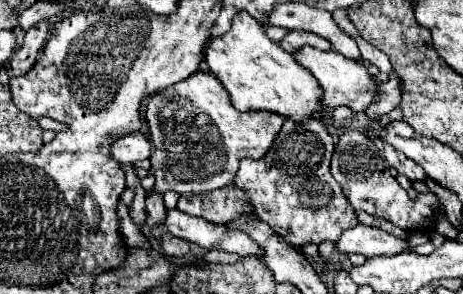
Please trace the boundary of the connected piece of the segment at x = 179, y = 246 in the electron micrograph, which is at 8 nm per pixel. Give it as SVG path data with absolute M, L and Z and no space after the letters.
M167 233L163 239L161 239L161 247L165 251L167 257L173 257L173 259L181 259L187 255L189 251L189 243L179 239L179 237L173 237L171 233Z

